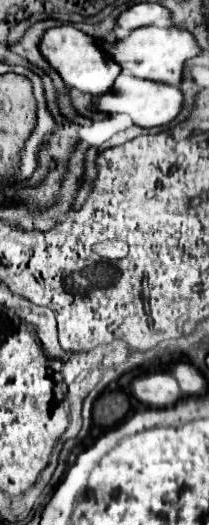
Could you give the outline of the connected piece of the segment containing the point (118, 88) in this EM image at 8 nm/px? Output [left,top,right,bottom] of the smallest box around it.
[95,72,185,128]

